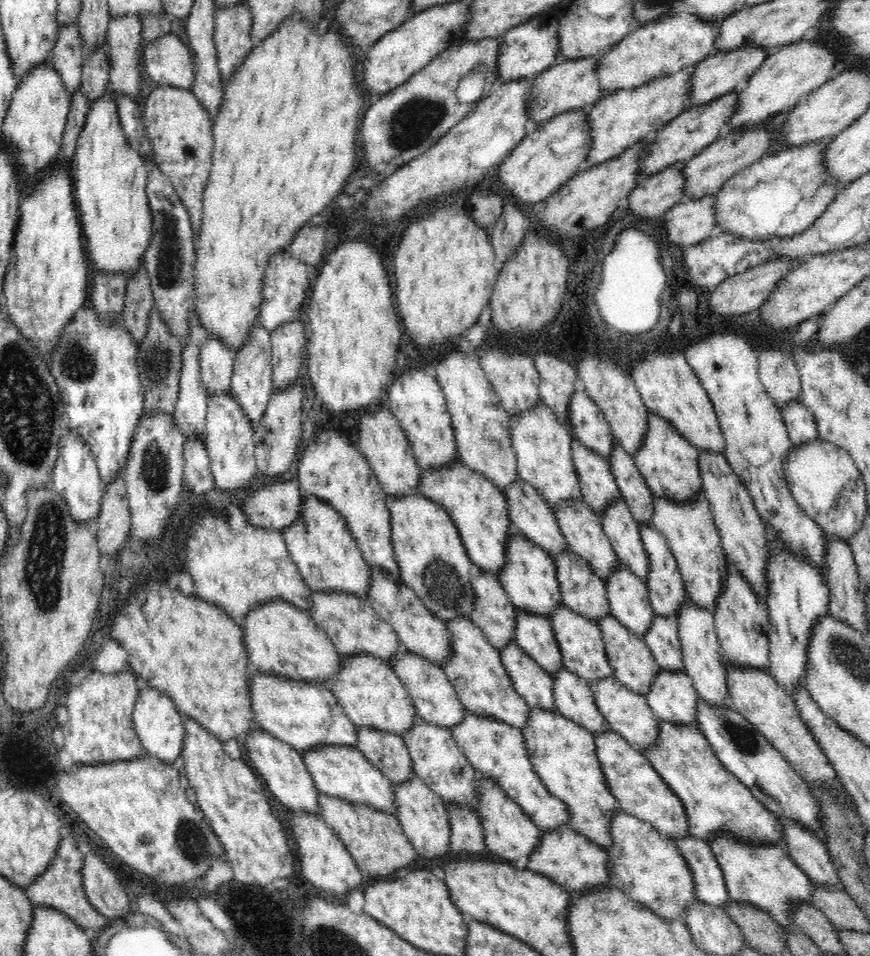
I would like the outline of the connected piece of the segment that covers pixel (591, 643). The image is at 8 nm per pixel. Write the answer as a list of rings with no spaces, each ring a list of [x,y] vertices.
[[[564,604],[556,606],[549,618],[556,641],[560,645],[560,652],[566,669],[580,675],[591,685],[594,685],[594,682],[600,680],[600,678],[614,677],[614,671],[612,671],[610,661],[608,661],[608,653],[606,653],[602,640],[602,633],[596,621],[584,618]]]

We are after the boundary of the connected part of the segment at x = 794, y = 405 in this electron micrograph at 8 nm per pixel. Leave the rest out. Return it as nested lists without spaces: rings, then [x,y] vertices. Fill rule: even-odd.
[[[792,400],[790,404],[782,406],[780,412],[788,435],[796,447],[818,439],[819,433],[814,413],[800,401]]]

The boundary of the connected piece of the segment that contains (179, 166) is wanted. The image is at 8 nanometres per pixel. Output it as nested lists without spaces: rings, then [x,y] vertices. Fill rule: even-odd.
[[[172,85],[157,86],[147,98],[143,111],[145,128],[151,140],[155,162],[168,177],[172,188],[186,205],[194,229],[199,237],[203,219],[203,192],[210,176],[213,153],[213,122],[191,89]]]

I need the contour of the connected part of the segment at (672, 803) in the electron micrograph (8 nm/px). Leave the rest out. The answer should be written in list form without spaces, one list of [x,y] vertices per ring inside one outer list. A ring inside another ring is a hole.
[[[610,729],[606,732],[594,732],[594,742],[596,757],[600,759],[606,783],[617,798],[623,812],[640,821],[648,822],[660,834],[672,840],[689,836],[690,825],[688,825],[688,816],[681,798],[676,797],[671,787],[660,777],[660,774],[657,774],[644,753],[632,748],[622,735]]]

